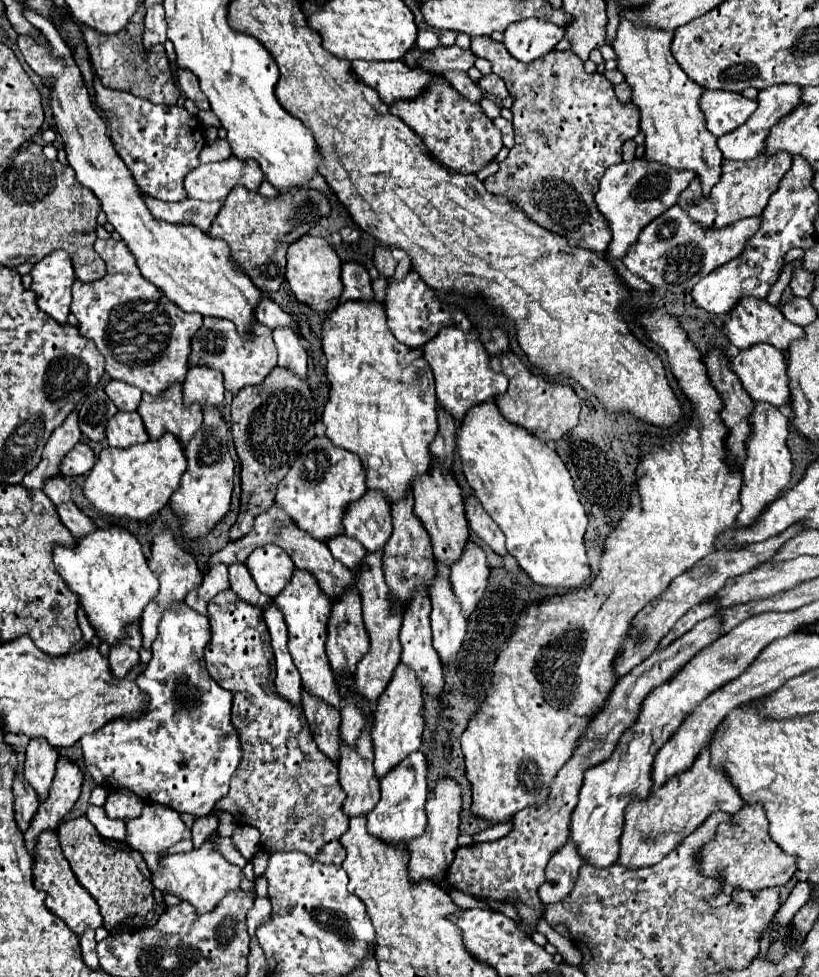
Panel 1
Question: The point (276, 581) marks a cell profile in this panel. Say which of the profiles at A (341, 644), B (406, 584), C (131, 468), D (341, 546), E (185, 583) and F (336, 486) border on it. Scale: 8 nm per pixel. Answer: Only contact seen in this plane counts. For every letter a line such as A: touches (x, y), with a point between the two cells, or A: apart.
A: apart
B: apart
C: apart
D: apart
E: apart
F: apart

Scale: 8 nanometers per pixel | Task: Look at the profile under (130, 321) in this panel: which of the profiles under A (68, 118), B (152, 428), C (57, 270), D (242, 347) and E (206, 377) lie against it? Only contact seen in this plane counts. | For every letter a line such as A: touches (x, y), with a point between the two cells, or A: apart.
A: touches (156, 285)
B: touches (162, 391)
C: touches (71, 295)
D: touches (191, 340)
E: touches (185, 375)

